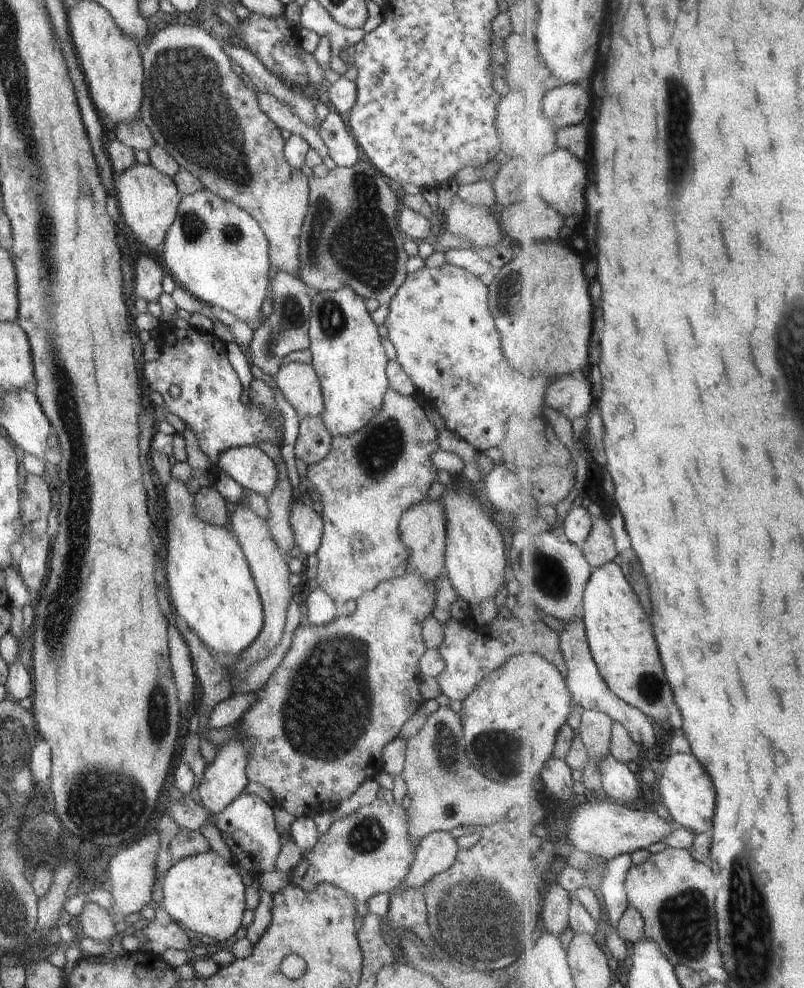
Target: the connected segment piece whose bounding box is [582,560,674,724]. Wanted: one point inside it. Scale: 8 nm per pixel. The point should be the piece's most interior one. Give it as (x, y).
(621, 636)

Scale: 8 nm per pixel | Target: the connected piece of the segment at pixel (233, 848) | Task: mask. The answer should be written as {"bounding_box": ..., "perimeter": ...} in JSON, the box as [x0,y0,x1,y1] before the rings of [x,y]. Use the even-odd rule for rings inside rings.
{"bounding_box":[216,794,281,876],"perimeter":[[[241,794],[222,812],[216,813],[216,828],[231,852],[231,862],[245,875],[259,876],[276,870],[276,857],[280,852],[281,840],[274,824],[273,807],[257,795]]]}

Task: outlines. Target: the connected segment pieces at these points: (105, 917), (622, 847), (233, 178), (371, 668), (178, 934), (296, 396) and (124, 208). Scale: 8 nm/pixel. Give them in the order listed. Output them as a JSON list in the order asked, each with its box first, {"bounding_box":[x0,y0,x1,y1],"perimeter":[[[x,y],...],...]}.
[{"bounding_box":[81,902,118,942],"perimeter":[[[87,902],[82,906],[81,913],[82,932],[84,936],[97,940],[112,942],[118,932],[114,928],[115,922],[111,914],[95,902]]]},{"bounding_box":[570,798,680,862],"perimeter":[[[611,798],[579,800],[578,804],[578,809],[574,810],[570,819],[572,846],[596,855],[602,861],[610,862],[620,855],[633,855],[636,851],[650,848],[656,842],[664,842],[680,828],[676,820],[666,820],[656,811],[629,809]]]},{"bounding_box":[140,26,309,277],"perimeter":[[[166,26],[154,34],[148,46],[140,48],[143,58],[143,99],[140,105],[140,119],[150,129],[156,144],[159,144],[179,166],[193,174],[208,190],[215,192],[220,198],[233,202],[238,208],[244,209],[262,227],[263,233],[269,242],[269,255],[272,269],[289,272],[298,277],[299,261],[299,236],[303,225],[309,203],[309,178],[300,169],[292,168],[286,160],[284,149],[285,140],[282,138],[281,130],[260,110],[256,91],[251,85],[246,85],[232,70],[232,59],[224,52],[220,41],[210,36],[209,30],[201,29],[199,26]]]},{"bounding_box":[230,572,436,817],"perimeter":[[[406,572],[401,577],[381,582],[373,591],[366,591],[360,595],[357,598],[356,610],[347,616],[336,617],[332,622],[320,626],[311,625],[303,619],[295,628],[292,642],[283,660],[270,674],[266,684],[256,692],[256,702],[251,704],[238,720],[237,726],[240,727],[240,732],[230,741],[247,739],[252,742],[246,767],[249,782],[258,782],[269,788],[276,804],[285,808],[292,816],[314,817],[315,814],[332,811],[341,801],[350,798],[362,782],[375,779],[383,770],[383,748],[398,737],[408,718],[426,702],[420,694],[419,686],[423,676],[419,669],[419,660],[427,649],[423,641],[422,623],[426,617],[432,617],[435,606],[435,583],[436,580],[425,581],[418,573]]]},{"bounding_box":[140,920,189,956],"perimeter":[[[156,920],[144,922],[140,931],[145,935],[149,949],[156,956],[162,955],[168,948],[176,948],[176,950],[186,950],[188,948],[189,938],[183,926],[176,921],[165,923]]]},{"bounding_box":[276,363,324,417],"perimeter":[[[286,363],[279,368],[276,386],[300,417],[319,417],[324,410],[324,397],[312,365]]]},{"bounding_box":[115,163,182,250],"perimeter":[[[136,163],[115,177],[115,194],[123,216],[123,224],[128,225],[132,234],[146,244],[149,250],[156,250],[164,242],[166,233],[179,209],[182,195],[178,192],[173,178],[158,172],[154,166]]]}]

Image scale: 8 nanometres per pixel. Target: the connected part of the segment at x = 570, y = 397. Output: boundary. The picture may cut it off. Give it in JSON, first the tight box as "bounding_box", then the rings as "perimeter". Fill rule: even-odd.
{"bounding_box":[548,376,594,421],"perimeter":[[[562,376],[548,388],[548,406],[553,417],[568,421],[588,416],[594,406],[592,384],[580,382],[576,376]],[[554,408],[560,412],[554,412]]]}

